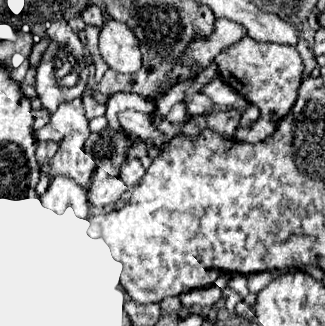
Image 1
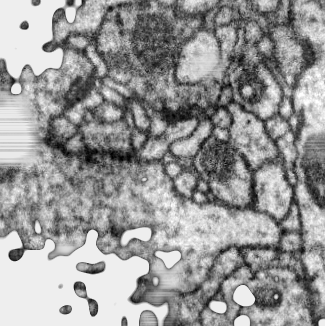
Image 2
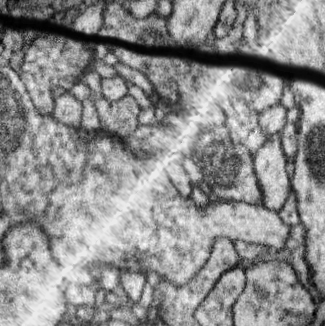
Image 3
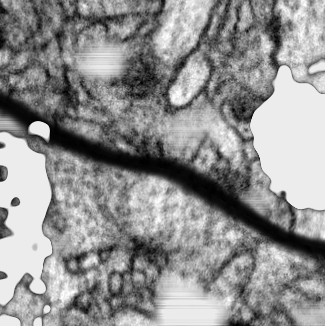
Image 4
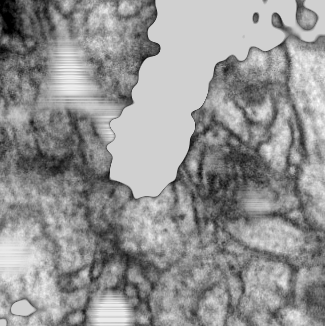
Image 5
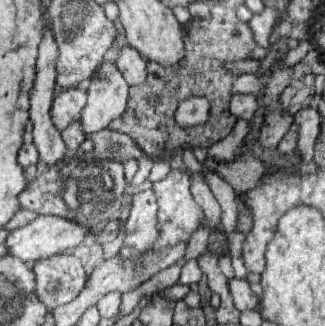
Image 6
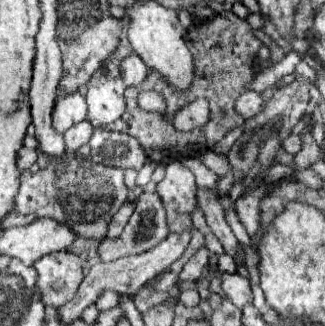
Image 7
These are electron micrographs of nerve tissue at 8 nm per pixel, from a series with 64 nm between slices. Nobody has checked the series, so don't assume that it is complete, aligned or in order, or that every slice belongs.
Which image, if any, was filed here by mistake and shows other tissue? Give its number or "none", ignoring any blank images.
none

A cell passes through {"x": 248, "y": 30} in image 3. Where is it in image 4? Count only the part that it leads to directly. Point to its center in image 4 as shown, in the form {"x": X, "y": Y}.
{"x": 245, "y": 16}

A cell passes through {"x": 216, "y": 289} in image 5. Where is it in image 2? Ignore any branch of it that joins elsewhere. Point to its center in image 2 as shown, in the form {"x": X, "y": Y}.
{"x": 219, "y": 319}

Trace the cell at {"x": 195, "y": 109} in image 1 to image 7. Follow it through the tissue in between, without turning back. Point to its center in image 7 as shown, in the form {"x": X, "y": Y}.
{"x": 249, "y": 105}

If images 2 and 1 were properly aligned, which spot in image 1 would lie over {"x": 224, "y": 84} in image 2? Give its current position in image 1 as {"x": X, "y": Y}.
{"x": 92, "y": 78}

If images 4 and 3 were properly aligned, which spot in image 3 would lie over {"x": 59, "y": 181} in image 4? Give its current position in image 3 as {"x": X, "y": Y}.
{"x": 57, "y": 186}

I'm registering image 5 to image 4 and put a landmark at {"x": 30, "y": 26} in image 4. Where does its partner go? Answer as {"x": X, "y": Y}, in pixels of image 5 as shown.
{"x": 36, "y": 12}

